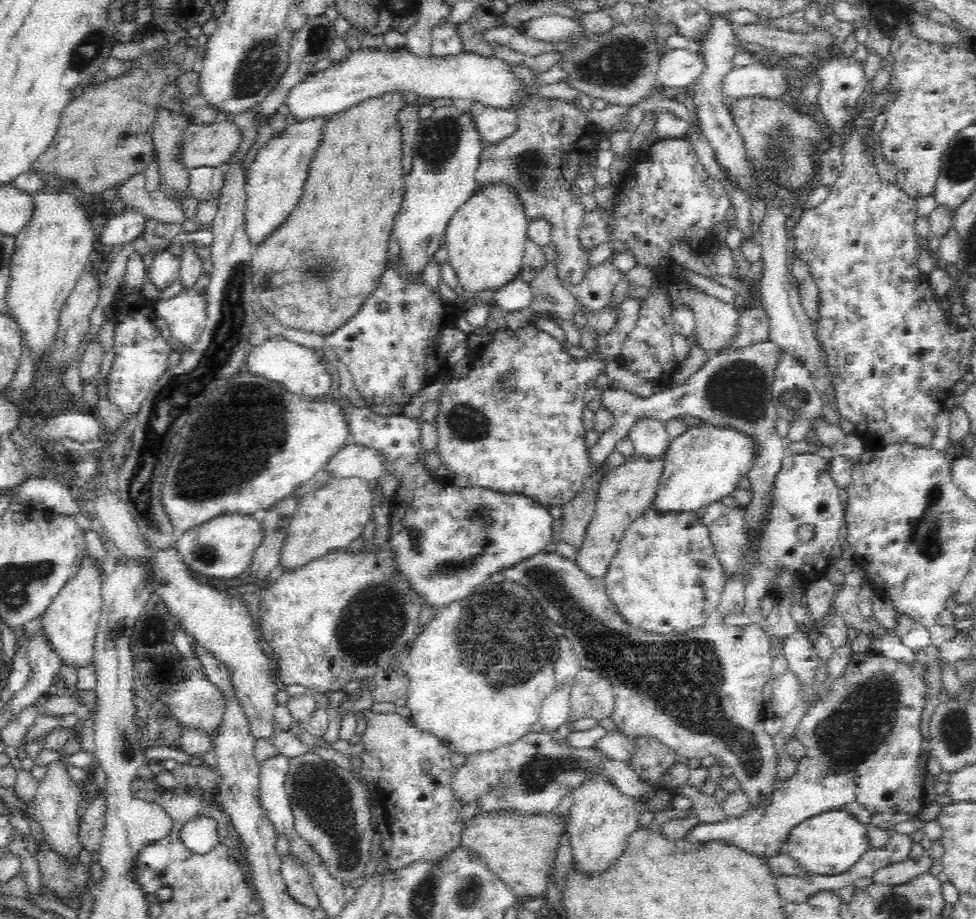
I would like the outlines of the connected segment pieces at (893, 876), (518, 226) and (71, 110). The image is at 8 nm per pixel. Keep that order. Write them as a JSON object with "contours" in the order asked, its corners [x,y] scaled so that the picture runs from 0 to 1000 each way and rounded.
{"contours":[[[[948,927],[940,935],[928,934],[910,942],[900,945],[890,954],[895,961],[908,961],[909,963],[921,963],[934,958],[939,953],[952,950],[953,945],[961,936]]],[[[519,197],[492,199],[467,227],[459,243],[454,266],[470,310],[478,320],[527,305],[534,294],[541,236],[532,209]]],[[[162,55],[149,59],[135,66],[135,78],[123,87],[111,87],[97,95],[88,94],[86,102],[76,106],[65,119],[53,155],[43,170],[32,178],[35,189],[49,189],[61,194],[72,202],[74,209],[82,211],[102,211],[112,205],[120,205],[139,189],[145,189],[154,178],[157,152],[157,118],[164,112],[182,123],[191,118],[191,110],[184,111],[179,87],[184,82],[184,71],[174,70],[172,74],[153,74]]]]}

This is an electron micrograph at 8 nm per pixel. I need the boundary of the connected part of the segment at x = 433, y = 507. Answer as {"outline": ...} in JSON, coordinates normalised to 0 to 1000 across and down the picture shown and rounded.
{"outline":[[[353,440],[349,442],[349,447],[357,465],[358,480],[392,492],[398,499],[397,513],[402,508],[407,520],[411,519],[399,553],[401,565],[398,589],[402,600],[408,604],[411,620],[422,632],[424,640],[434,647],[436,657],[450,663],[460,655],[471,653],[512,618],[520,618],[533,609],[539,609],[538,607],[557,600],[557,595],[566,590],[566,560],[560,552],[546,543],[525,536],[506,536],[489,530],[472,531],[464,529],[463,522],[451,514],[445,518],[438,516],[433,501],[428,499],[431,485],[426,458],[414,450],[393,453],[375,442],[366,444]]]}

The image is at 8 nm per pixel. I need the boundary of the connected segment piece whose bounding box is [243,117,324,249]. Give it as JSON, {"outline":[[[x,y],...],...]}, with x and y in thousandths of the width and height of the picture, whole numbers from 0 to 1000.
{"outline":[[[332,127],[294,136],[289,145],[281,147],[260,170],[260,175],[254,183],[251,202],[253,215],[249,243],[254,263],[261,271],[279,258],[303,226],[310,208],[319,168],[328,152],[331,131]]]}

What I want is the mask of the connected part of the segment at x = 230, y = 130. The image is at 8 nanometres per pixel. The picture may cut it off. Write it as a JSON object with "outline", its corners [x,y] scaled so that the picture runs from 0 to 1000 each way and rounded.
{"outline":[[[224,131],[213,135],[199,135],[196,132],[184,146],[179,176],[189,185],[205,182],[226,182],[234,171],[242,164],[248,148],[244,138],[237,131]]]}

